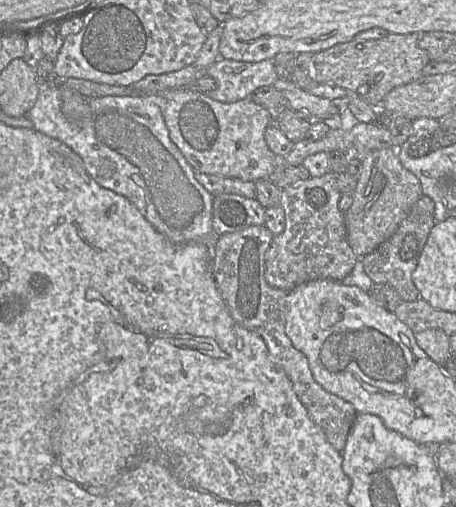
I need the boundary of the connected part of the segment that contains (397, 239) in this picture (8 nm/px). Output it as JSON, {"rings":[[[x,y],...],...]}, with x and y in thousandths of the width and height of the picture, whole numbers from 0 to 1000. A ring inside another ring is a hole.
{"rings":[[[925,385],[862,464],[820,495],[792,509],[798,533],[818,558],[860,564],[882,594],[906,596],[923,590],[921,578],[904,554],[904,538],[917,523],[941,460],[954,442],[952,398],[939,387]]]}

